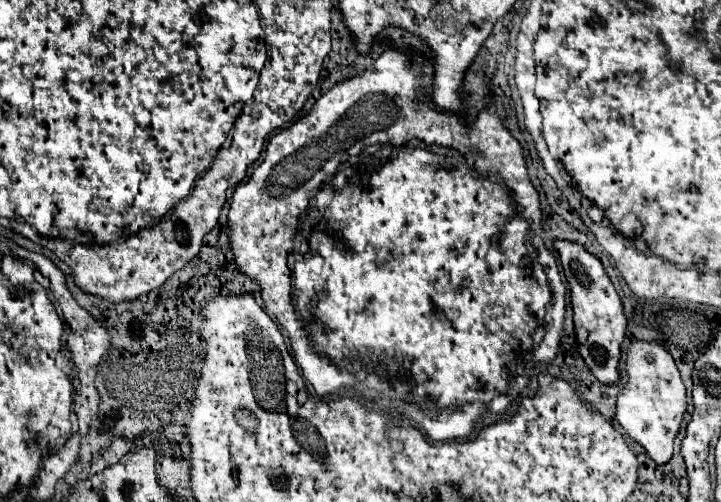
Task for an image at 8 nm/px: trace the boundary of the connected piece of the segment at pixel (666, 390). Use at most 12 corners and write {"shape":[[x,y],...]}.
{"shape":[[656,342],[628,348],[616,422],[656,464],[672,458],[686,390]]}

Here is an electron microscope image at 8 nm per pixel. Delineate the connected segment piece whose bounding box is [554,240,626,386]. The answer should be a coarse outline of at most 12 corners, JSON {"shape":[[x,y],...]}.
{"shape":[[554,242],[570,284],[578,350],[604,386],[620,382],[624,306],[602,262]]}

